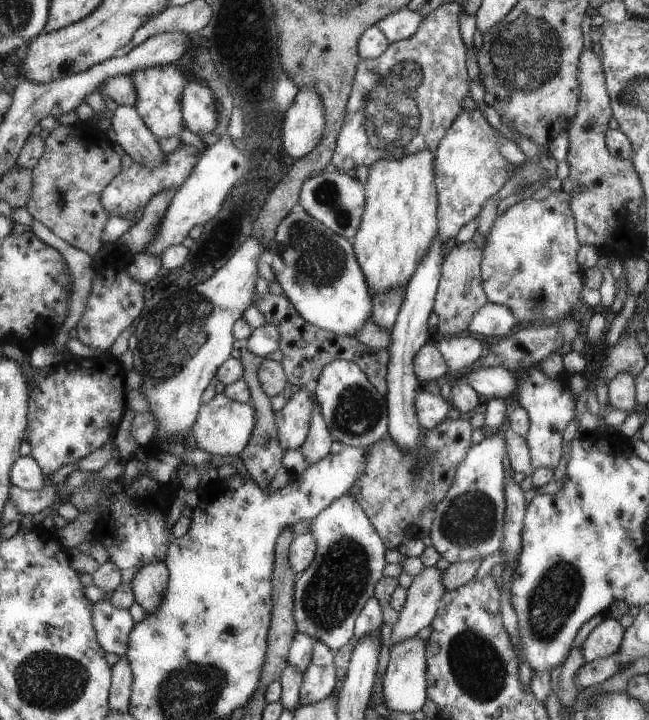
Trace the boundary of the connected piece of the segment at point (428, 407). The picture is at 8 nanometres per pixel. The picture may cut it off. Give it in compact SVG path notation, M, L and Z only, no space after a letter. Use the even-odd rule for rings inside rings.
M419 390L414 407L421 430L433 428L447 417L448 402L449 400L443 399L439 393Z

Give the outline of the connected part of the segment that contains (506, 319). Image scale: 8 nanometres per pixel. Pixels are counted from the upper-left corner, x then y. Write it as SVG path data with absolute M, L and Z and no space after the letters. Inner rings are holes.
M487 301L476 310L467 330L471 334L503 338L517 323L516 315L507 305Z

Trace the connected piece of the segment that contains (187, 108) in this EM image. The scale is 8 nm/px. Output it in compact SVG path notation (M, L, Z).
M192 79L181 93L180 107L185 128L195 134L212 132L218 122L216 96L203 82Z

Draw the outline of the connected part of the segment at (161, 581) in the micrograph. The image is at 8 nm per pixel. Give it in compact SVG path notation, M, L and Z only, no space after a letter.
M164 561L149 563L134 574L129 582L137 602L146 614L153 614L159 608L166 593L168 580Z

